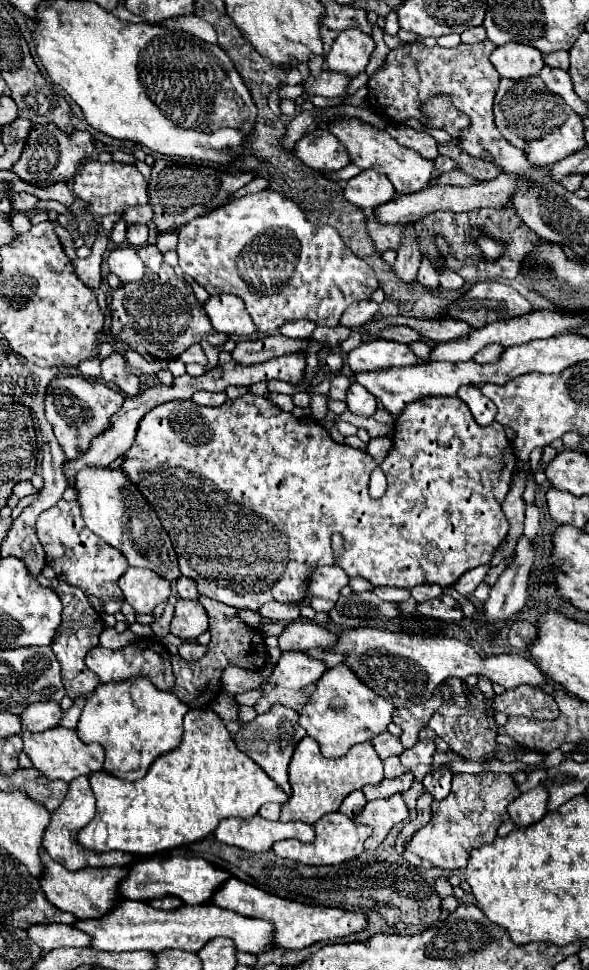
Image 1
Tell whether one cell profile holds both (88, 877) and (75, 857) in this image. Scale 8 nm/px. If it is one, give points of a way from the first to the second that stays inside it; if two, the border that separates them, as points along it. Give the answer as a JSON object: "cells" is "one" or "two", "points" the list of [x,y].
{"cells":"two","points":[[41,846],[44,847],[47,854],[55,862],[59,862],[61,866],[69,870],[82,870],[88,867],[128,867]]}

